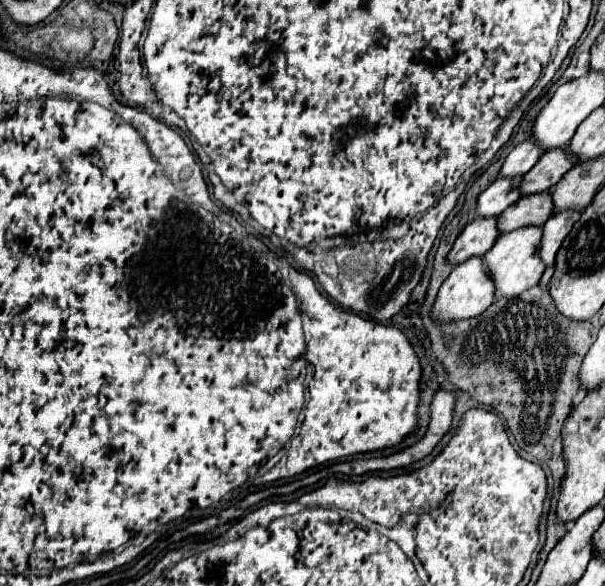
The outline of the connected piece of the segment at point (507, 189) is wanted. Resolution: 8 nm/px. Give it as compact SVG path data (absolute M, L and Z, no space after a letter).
M498 177L486 191L480 193L476 213L480 217L498 217L504 209L508 209L512 203L520 199L522 195L520 183L522 183L522 177L516 177L516 179Z

